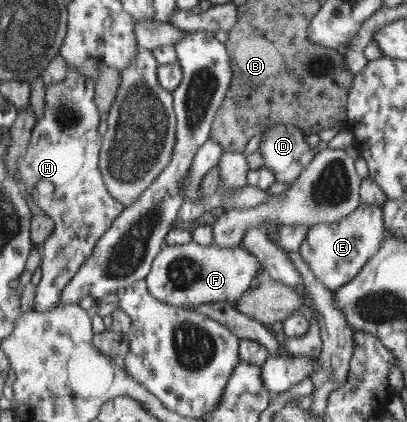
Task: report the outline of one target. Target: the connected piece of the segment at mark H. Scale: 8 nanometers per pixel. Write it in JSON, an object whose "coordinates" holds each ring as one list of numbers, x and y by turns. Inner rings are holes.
{"coordinates":[[66,69,67,75,61,83,46,87,44,97,44,111,31,129,28,151,24,159,19,161,19,174,21,174,21,188,35,198,35,204,55,222,53,233,44,239,41,265,41,278,39,284,33,289,33,311,45,313,59,306,59,299,63,289,77,275,79,268,94,253,94,248,107,231,114,225,114,221,123,211,121,205,104,184,103,174,99,167,101,160,101,139,97,127,99,125,98,105,94,101,96,87,81,69]]}

